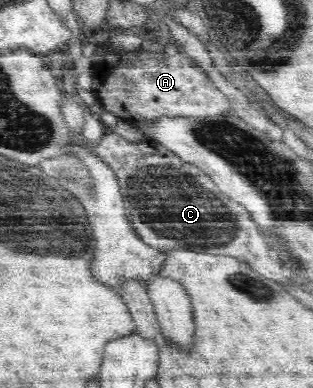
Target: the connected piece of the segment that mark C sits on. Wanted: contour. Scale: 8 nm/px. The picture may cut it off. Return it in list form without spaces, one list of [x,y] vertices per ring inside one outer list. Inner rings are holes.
[[[107,129],[100,141],[92,145],[96,154],[117,173],[127,219],[146,244],[159,251],[192,248],[194,252],[238,257],[266,278],[282,284],[297,282],[274,257],[250,213],[229,199],[201,168],[182,160],[151,137],[131,142]]]

